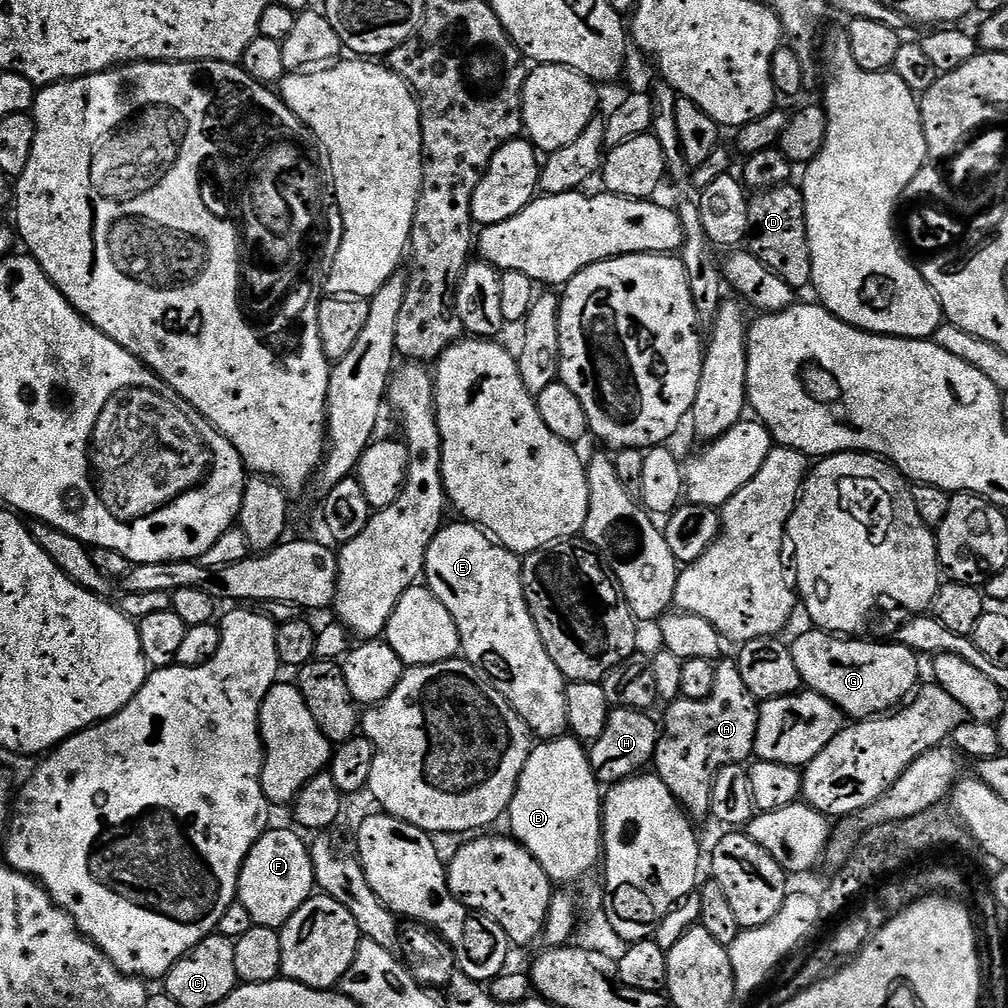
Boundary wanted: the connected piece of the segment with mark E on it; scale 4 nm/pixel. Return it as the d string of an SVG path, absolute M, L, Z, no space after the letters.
M471 522L459 523L445 523L430 542L422 573L426 586L436 595L438 602L450 610L454 626L458 626L463 659L491 680L506 702L510 702L510 706L524 719L529 732L540 738L563 737L568 732L566 681L558 666L554 666L550 654L546 654L542 638L534 626L534 618L526 606L520 577L521 557L489 536L483 528Z

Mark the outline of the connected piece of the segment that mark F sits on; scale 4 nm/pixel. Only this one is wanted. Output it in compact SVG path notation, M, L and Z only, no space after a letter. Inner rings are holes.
M272 826L267 832L263 832L244 859L240 871L238 903L250 910L253 925L261 928L283 928L284 923L314 892L316 879L310 862L308 844L299 831L289 828Z

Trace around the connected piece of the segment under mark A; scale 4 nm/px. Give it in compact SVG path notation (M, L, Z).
M721 659L714 670L713 689L701 700L673 700L667 705L668 713L664 716L664 724L660 728L660 740L656 743L654 772L662 782L666 782L666 790L674 794L680 807L688 813L693 821L708 820L712 810L712 787L718 770L724 765L744 764L747 756L756 751L756 727L760 710L756 697L746 690L746 682L742 682L742 674L738 670L735 659Z

